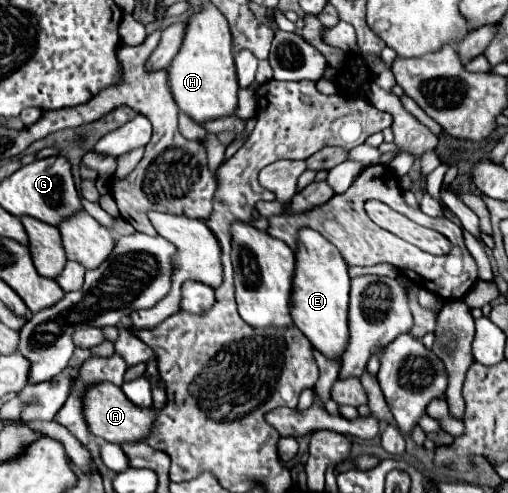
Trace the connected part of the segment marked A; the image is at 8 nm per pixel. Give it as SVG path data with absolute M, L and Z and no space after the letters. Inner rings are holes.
M106 381L100 385L92 385L92 389L88 389L84 413L86 413L90 431L96 437L100 437L108 443L116 443L116 445L146 441L152 435L152 427L154 427L154 421L158 415L158 411L154 407L134 405L120 387L116 387L114 383L106 383Z

